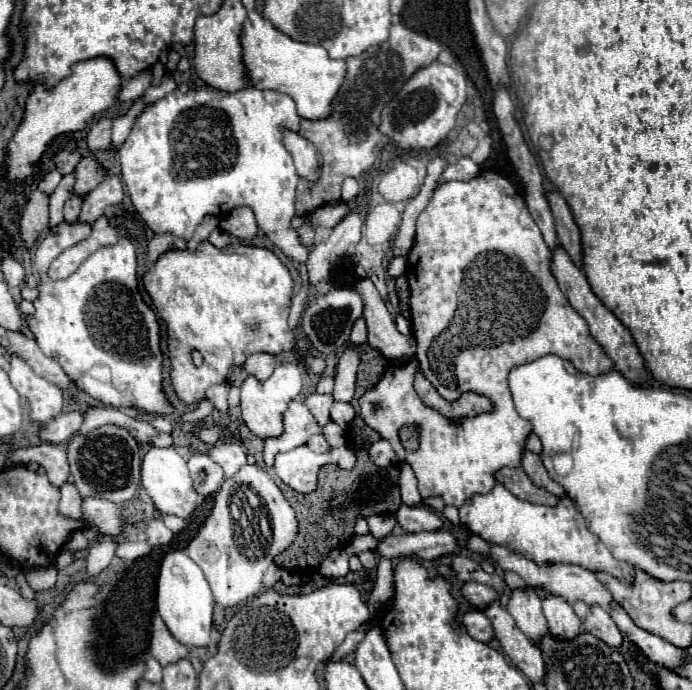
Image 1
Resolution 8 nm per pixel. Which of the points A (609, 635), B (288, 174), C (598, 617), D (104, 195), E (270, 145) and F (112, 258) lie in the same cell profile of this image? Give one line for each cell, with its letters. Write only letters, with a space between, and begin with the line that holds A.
A C
B E
D
F

